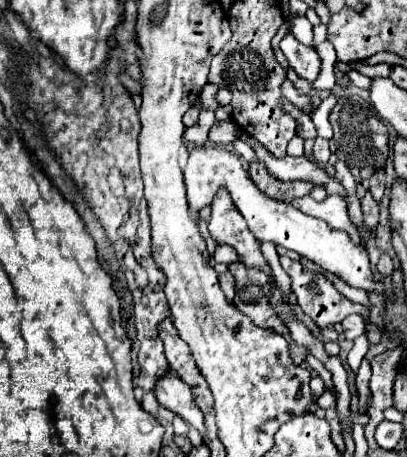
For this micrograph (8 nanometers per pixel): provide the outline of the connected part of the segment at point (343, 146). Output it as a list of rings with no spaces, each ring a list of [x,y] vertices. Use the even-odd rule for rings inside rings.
[[[343,95],[339,97],[339,103],[335,105],[331,117],[329,117],[331,125],[333,125],[333,141],[337,145],[335,155],[347,163],[347,167],[351,169],[355,181],[365,181],[373,175],[375,167],[383,167],[387,161],[387,153],[389,153],[389,133],[385,123],[371,111],[371,103],[357,97],[357,95]]]

